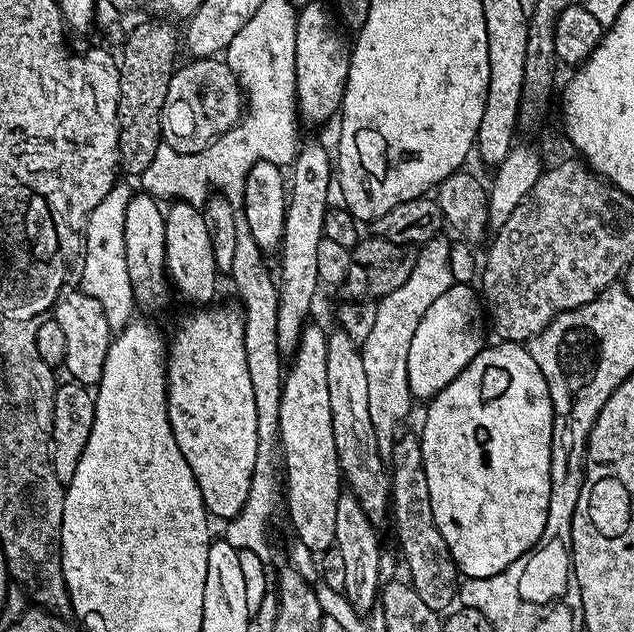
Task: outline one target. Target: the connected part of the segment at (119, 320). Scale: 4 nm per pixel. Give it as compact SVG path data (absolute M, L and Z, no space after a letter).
M119 181L115 183L111 190L108 191L107 197L99 201L92 213L85 220L85 255L83 257L83 265L81 267L81 283L80 290L86 291L91 297L95 297L95 301L99 301L99 305L103 305L103 313L107 317L107 325L110 332L120 332L121 328L127 326L134 318L133 311L137 309L137 302L134 297L134 291L131 289L131 277L128 276L126 249L123 240L123 222L126 217L126 207L130 203L133 196L133 189Z

